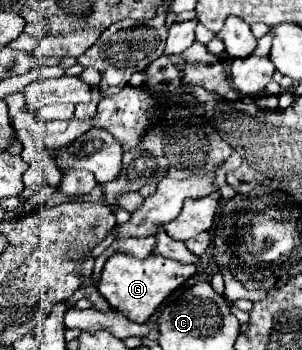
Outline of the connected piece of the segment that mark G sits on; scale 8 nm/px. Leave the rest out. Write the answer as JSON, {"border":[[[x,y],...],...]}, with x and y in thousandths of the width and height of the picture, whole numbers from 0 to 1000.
{"border":[[[381,723],[348,751],[321,826],[374,883],[401,889],[447,923],[480,923],[500,911],[520,877],[646,780],[652,780],[646,757],[599,757],[533,729],[500,729],[493,740],[467,746],[414,723]]]}

